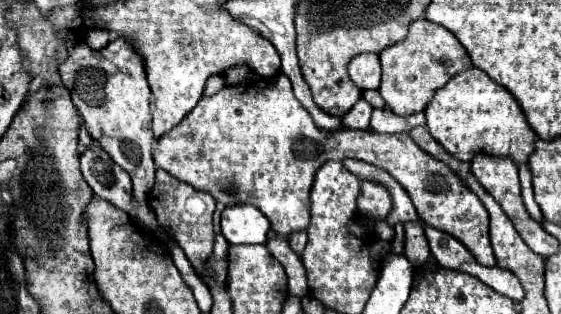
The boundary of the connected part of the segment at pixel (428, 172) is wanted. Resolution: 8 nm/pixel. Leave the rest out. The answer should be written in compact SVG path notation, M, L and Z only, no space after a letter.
M284 74L278 78L260 78L254 82L244 82L238 86L224 86L214 96L202 96L196 108L178 124L174 130L166 132L158 140L158 148L154 152L154 162L158 168L166 170L178 180L192 184L196 190L208 192L218 204L222 206L240 206L252 204L256 206L270 222L270 228L276 232L276 240L270 240L268 250L278 262L284 266L288 276L288 294L290 296L306 296L306 270L300 262L300 256L290 248L288 236L298 230L306 230L310 224L310 186L316 170L328 160L342 160L342 158L358 158L368 164L374 164L386 170L396 182L408 192L420 220L432 228L448 232L456 240L460 240L474 258L484 266L494 266L494 254L490 248L488 238L488 212L484 210L482 202L464 186L462 178L450 170L432 154L420 150L416 142L406 134L378 134L368 130L338 130L338 132L322 132L316 130L312 116L300 106L300 102L292 94L292 86Z

